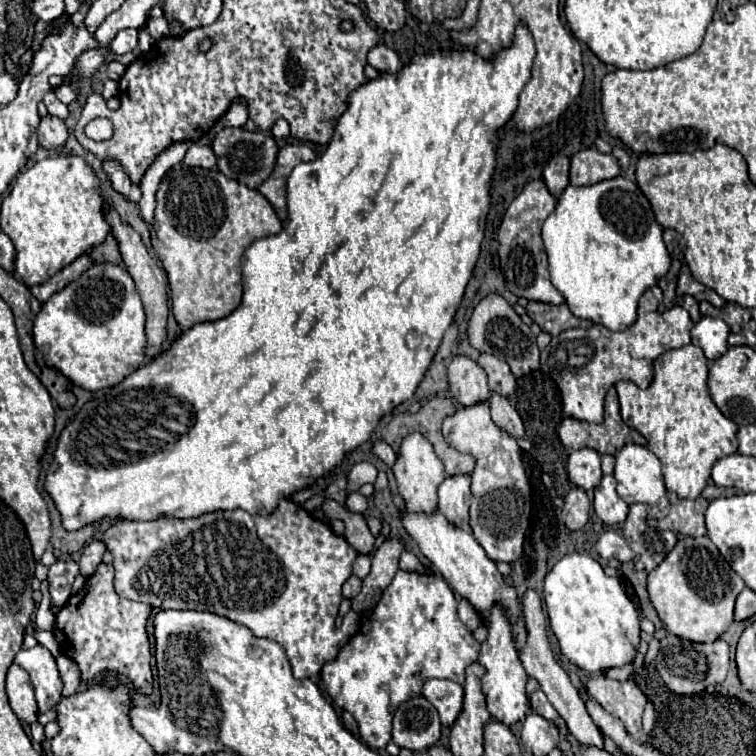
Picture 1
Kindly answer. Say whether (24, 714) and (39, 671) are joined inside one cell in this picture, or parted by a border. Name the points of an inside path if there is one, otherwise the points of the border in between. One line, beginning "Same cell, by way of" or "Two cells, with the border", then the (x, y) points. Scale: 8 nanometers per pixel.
Two cells, with the border (14, 663), (21, 666), (23, 670), (26, 670), (26, 673), (29, 673), (30, 681), (33, 683), (34, 686), (34, 697), (37, 699), (40, 715)

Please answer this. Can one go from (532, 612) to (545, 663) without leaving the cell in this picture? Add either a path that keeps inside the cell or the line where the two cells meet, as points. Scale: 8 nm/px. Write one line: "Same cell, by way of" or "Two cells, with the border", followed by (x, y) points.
Same cell, by way of (537, 638)

